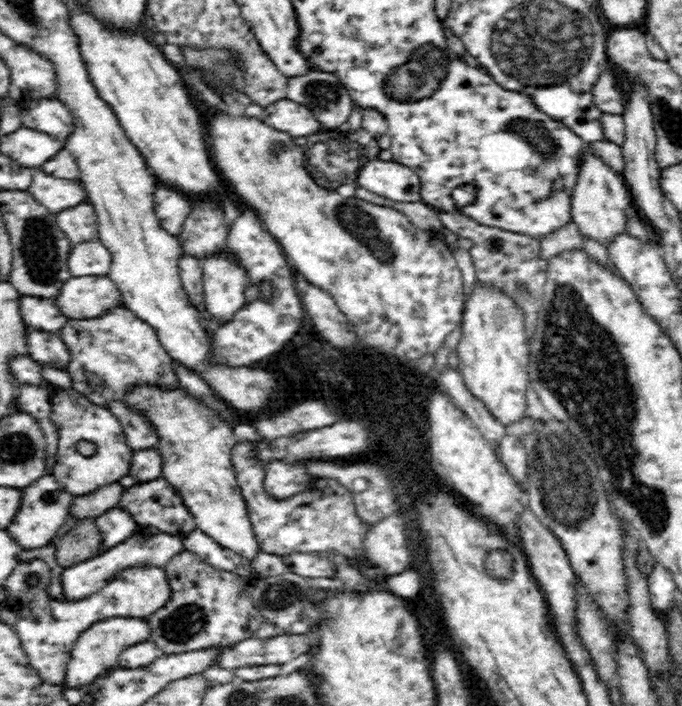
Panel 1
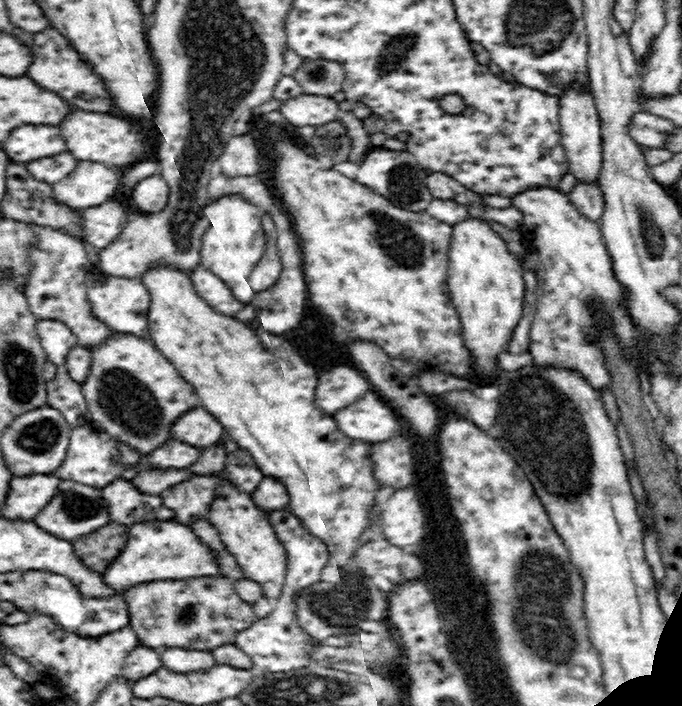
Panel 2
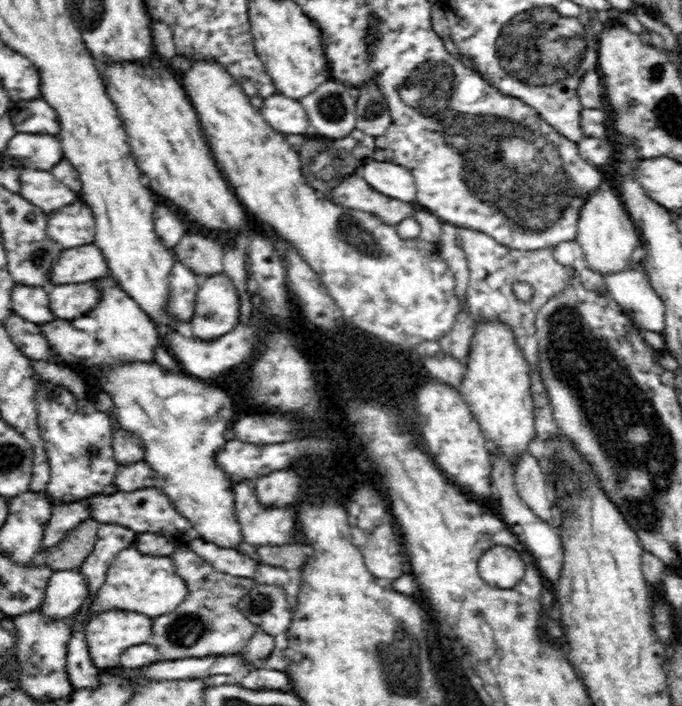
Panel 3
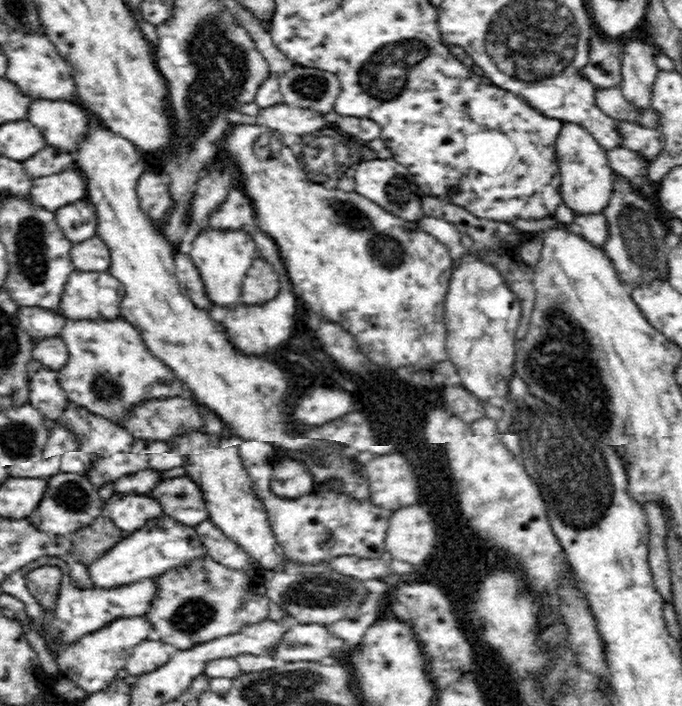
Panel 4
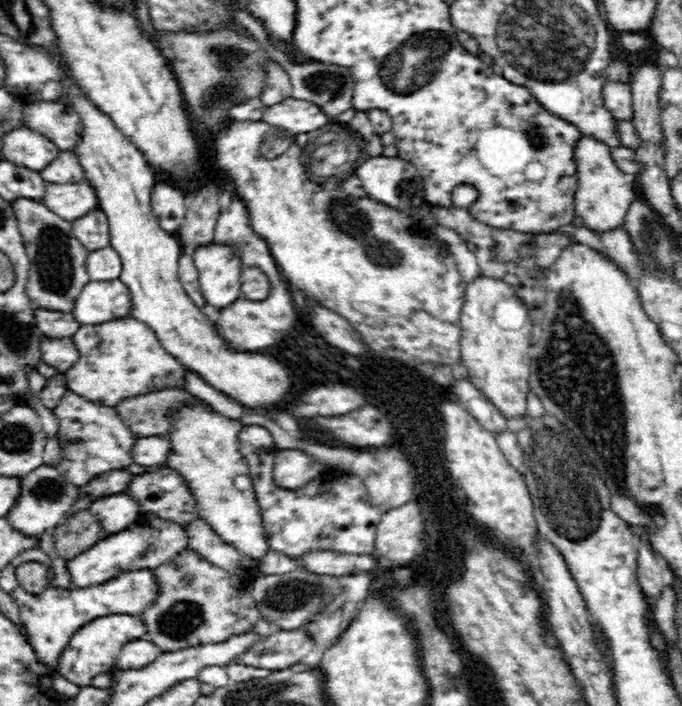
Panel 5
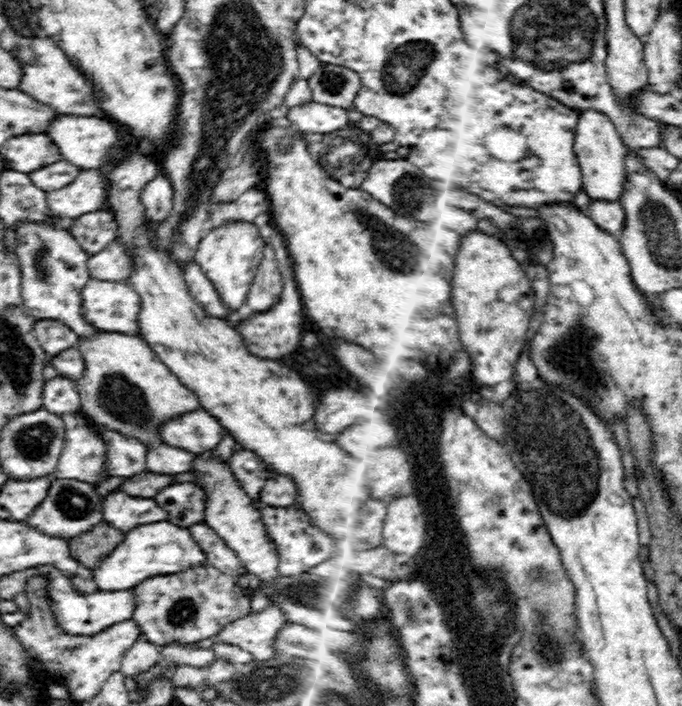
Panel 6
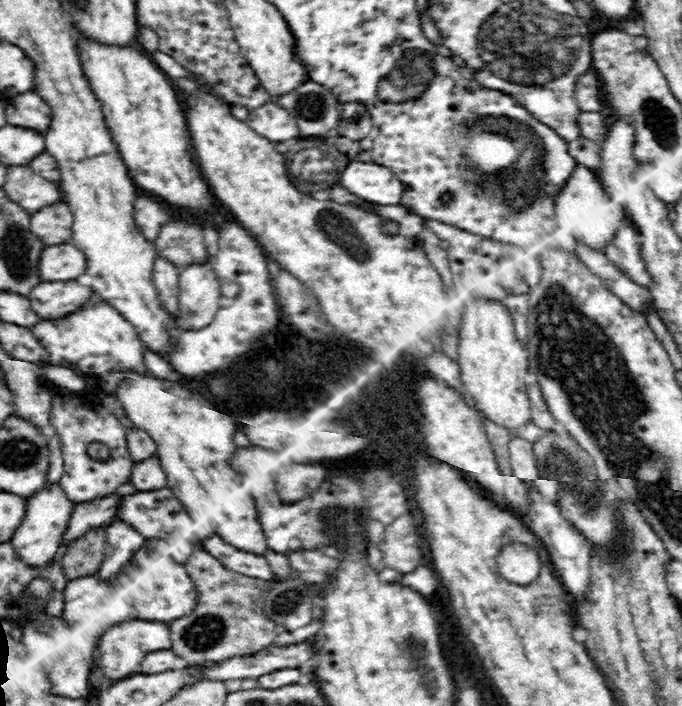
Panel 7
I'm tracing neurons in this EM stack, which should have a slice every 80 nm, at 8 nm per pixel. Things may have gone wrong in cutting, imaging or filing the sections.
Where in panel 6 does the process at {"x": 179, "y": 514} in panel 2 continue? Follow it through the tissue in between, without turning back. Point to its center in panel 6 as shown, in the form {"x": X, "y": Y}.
{"x": 186, "y": 501}

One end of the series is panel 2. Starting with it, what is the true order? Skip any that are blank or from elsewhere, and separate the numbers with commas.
2, 6, 4, 5, 1, 7, 3

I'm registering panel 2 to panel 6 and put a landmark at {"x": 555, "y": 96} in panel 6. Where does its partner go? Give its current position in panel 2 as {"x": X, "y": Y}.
{"x": 541, "y": 91}

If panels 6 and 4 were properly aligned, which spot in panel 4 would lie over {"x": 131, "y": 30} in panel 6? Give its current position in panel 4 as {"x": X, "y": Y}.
{"x": 115, "y": 20}

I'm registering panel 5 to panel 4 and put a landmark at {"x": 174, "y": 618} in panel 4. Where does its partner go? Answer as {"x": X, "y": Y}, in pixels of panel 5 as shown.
{"x": 162, "y": 617}

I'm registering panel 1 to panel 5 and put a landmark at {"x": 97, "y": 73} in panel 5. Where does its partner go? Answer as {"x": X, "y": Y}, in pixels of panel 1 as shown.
{"x": 104, "y": 72}

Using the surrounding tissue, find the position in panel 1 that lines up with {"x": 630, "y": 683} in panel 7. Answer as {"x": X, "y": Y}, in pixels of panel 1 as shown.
{"x": 609, "y": 682}

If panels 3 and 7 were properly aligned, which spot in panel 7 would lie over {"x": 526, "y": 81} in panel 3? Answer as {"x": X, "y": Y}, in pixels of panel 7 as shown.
{"x": 512, "y": 78}

